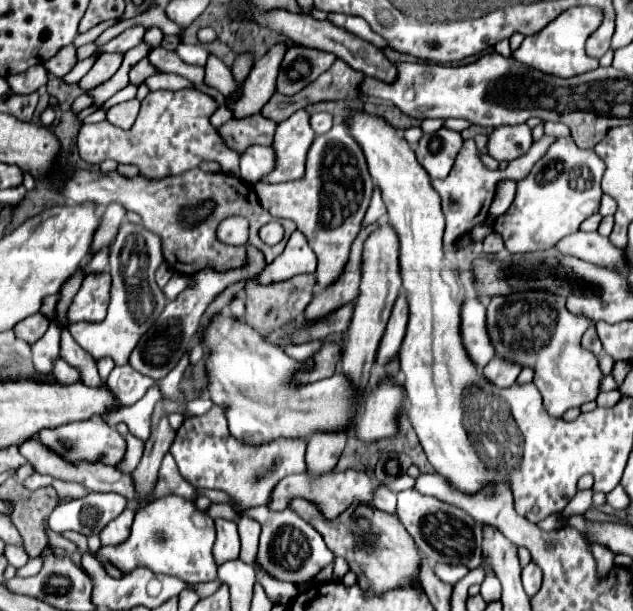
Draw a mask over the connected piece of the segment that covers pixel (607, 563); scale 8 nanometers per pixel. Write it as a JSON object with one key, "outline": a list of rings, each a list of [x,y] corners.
{"outline":[[[593,542],[591,552],[593,552],[593,556],[597,558],[597,570],[599,570],[599,574],[605,576],[605,574],[609,572],[609,568],[613,566],[615,554],[613,554],[607,546],[603,546],[603,544],[599,544],[599,542]]]}

